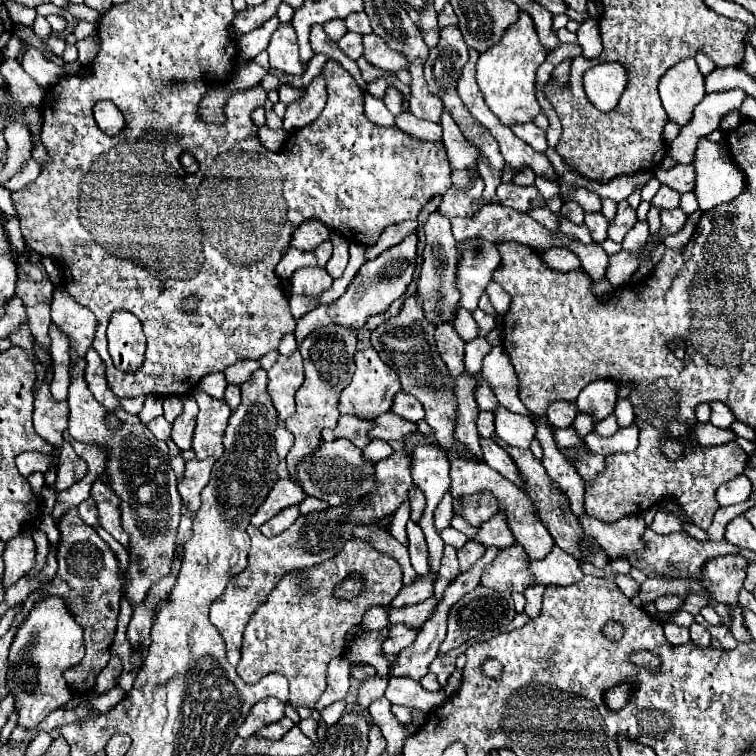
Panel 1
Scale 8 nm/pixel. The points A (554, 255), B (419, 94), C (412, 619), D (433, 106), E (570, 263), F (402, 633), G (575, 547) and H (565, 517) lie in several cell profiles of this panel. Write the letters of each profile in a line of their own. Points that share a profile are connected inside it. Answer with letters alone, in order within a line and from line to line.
A E
B D
C
F
G H

